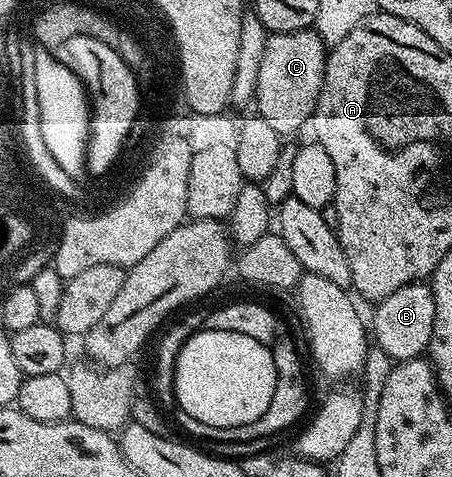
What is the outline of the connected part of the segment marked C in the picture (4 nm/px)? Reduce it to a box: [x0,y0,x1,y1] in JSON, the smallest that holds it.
[253,28,327,136]

